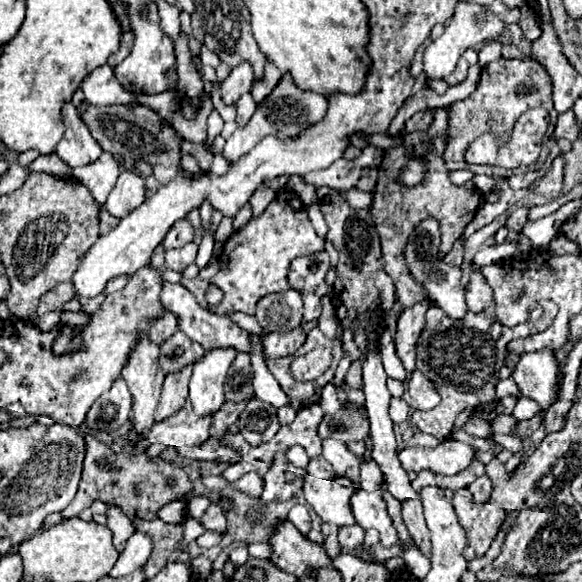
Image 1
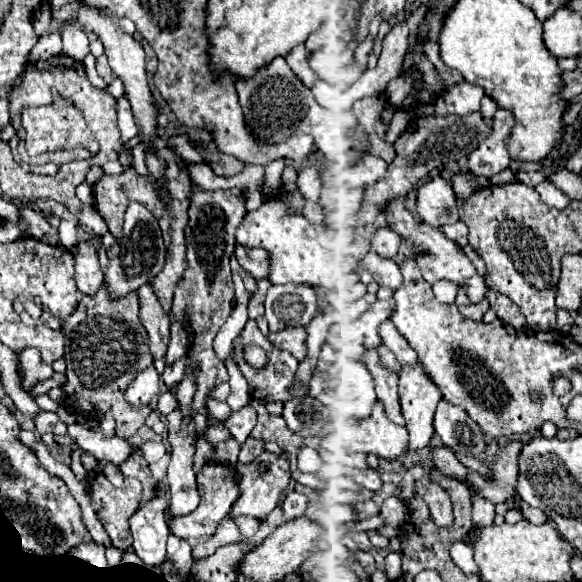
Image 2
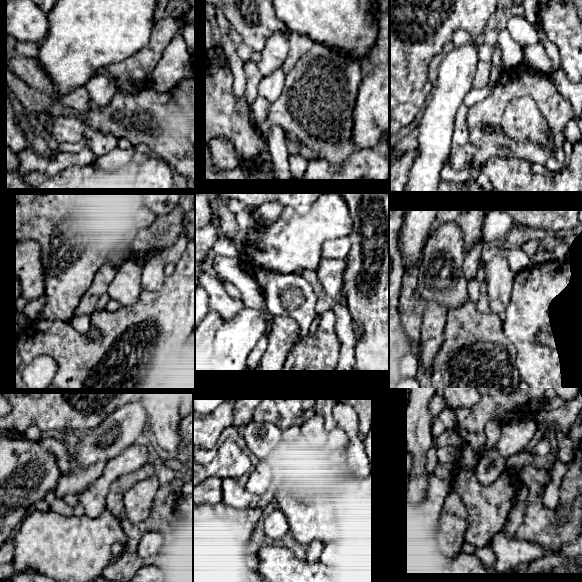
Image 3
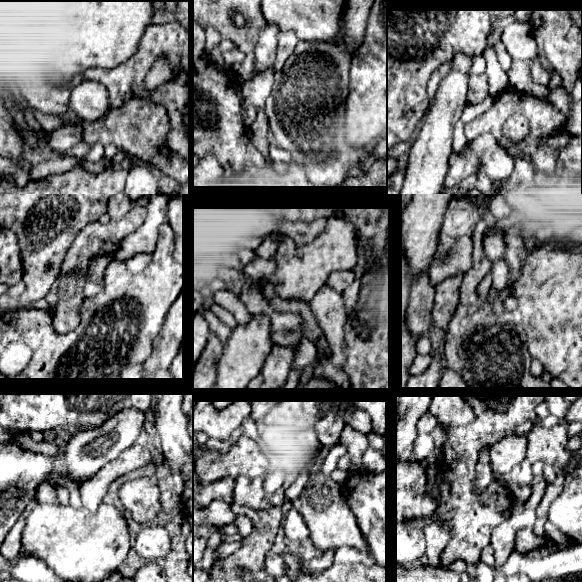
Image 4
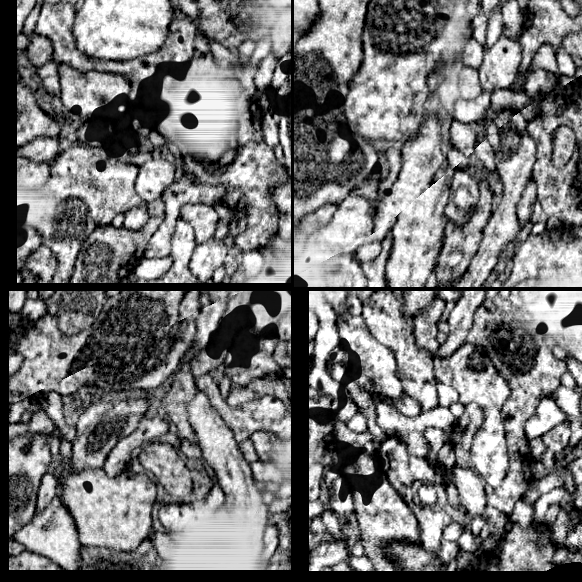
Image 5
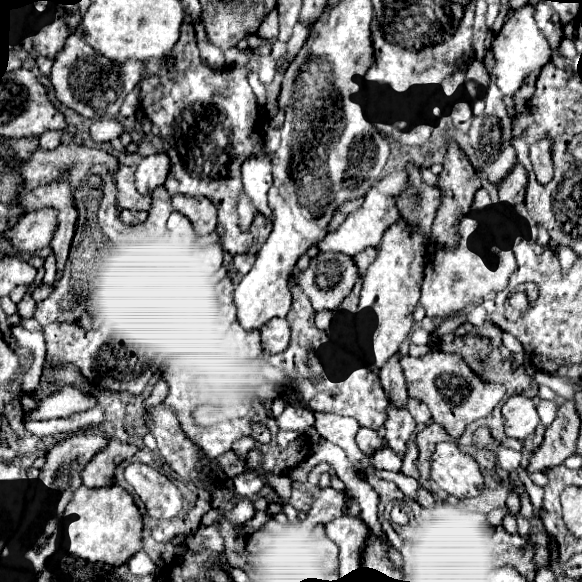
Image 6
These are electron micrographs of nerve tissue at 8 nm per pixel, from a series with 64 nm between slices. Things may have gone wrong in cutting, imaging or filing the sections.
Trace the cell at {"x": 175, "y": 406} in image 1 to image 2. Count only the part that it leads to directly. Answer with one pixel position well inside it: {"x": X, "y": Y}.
{"x": 385, "y": 381}

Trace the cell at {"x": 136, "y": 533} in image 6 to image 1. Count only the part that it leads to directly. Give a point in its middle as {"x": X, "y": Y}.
{"x": 75, "y": 552}

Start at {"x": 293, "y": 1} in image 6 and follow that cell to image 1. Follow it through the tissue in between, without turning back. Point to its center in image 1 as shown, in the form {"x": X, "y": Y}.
{"x": 240, "y": 81}

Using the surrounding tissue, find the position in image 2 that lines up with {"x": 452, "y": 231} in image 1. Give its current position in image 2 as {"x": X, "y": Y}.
{"x": 113, "y": 224}

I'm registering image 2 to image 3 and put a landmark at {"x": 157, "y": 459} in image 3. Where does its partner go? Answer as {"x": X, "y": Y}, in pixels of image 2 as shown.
{"x": 421, "y": 463}

